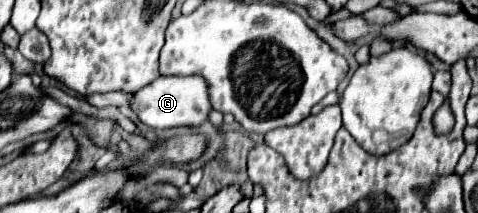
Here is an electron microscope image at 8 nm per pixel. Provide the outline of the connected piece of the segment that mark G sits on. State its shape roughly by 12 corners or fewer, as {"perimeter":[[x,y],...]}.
{"perimeter":[[157,77],[135,91],[137,117],[153,129],[209,119],[201,77]]}

